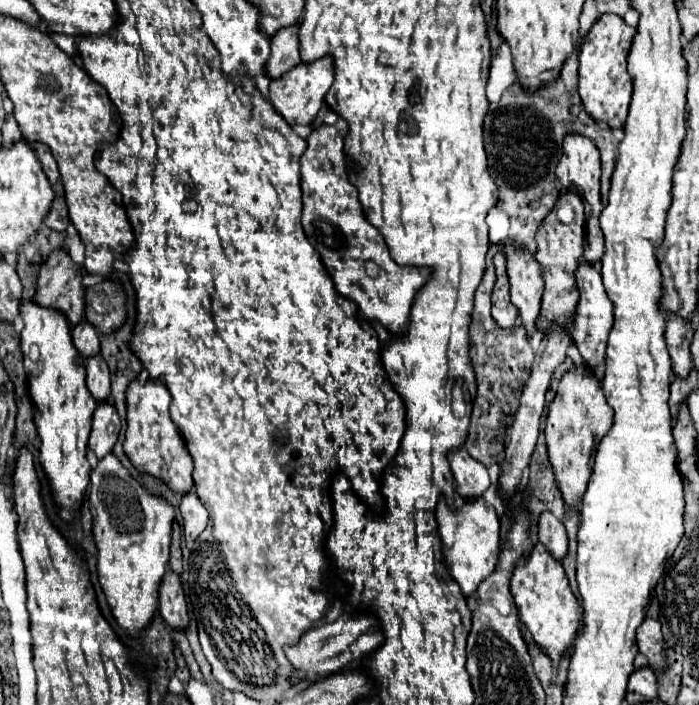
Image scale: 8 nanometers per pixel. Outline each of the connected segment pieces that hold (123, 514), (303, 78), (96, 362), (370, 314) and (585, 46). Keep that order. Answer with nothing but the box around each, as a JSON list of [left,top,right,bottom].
[[88,401,174,635],[270,57,334,125],[86,353,110,401],[300,119,432,339],[578,15,636,129]]

